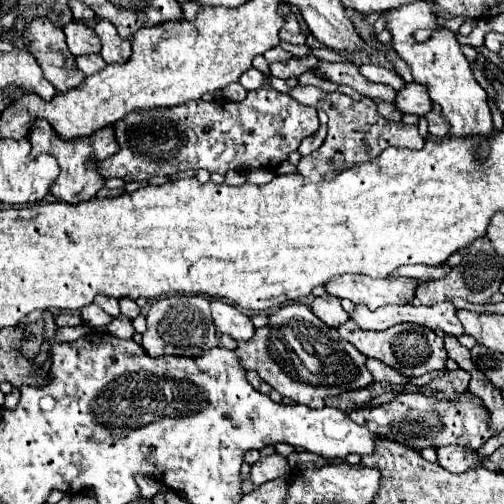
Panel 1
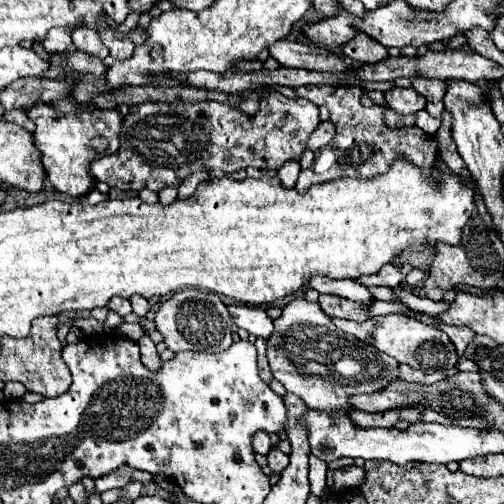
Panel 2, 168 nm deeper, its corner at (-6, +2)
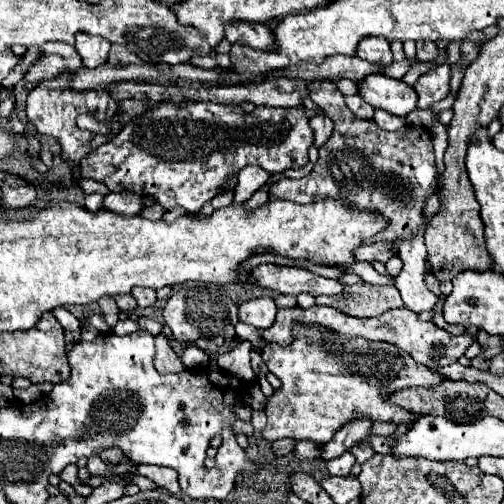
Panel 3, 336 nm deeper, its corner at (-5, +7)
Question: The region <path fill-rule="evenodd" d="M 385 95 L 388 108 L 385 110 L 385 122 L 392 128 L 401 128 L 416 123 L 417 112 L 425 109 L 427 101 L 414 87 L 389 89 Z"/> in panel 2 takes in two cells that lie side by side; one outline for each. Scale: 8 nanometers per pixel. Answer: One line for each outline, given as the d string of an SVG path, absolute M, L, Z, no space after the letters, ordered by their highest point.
M414 87L389 89L385 95L388 108L403 115L417 114L421 109L425 109L427 101Z
M386 108L385 110L385 122L387 126L392 128L401 128L414 125L416 123L416 115L403 115L395 112L395 110Z

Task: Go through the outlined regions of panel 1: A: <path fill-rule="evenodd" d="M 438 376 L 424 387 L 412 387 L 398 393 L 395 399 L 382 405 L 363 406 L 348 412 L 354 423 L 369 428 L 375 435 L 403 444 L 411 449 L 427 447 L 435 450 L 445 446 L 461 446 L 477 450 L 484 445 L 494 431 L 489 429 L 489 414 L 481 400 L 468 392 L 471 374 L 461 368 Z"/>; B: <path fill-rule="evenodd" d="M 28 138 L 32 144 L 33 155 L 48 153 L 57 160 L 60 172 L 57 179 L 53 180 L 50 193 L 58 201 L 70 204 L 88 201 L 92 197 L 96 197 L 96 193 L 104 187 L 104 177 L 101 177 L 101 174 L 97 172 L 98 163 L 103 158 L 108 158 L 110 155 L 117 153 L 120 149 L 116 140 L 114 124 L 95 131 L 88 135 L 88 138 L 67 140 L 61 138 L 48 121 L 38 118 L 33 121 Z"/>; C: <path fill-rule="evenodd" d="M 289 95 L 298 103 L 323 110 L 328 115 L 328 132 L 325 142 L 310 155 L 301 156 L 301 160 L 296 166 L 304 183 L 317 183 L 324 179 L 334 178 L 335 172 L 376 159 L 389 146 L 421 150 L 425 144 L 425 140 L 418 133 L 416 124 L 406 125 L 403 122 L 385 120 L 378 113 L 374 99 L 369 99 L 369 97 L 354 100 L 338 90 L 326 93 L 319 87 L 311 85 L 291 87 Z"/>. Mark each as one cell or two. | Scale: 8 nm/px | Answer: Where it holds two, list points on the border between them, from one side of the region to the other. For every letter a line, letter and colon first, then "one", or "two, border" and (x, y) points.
A: two, border (407, 391), (418, 389), (447, 401), (467, 392)
B: one
C: one

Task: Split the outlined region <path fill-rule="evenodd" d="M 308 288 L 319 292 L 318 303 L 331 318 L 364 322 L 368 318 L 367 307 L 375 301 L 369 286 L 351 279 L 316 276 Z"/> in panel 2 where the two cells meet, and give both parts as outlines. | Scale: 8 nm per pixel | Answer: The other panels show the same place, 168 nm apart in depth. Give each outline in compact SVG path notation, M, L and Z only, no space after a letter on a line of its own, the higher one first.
M316 276L311 280L308 288L315 289L319 294L330 294L344 297L350 301L359 302L368 307L375 301L369 286L351 279L332 279L332 277Z
M320 294L318 303L325 315L350 321L364 322L368 318L367 307L359 302L330 294Z

